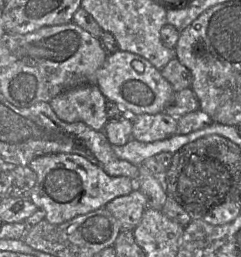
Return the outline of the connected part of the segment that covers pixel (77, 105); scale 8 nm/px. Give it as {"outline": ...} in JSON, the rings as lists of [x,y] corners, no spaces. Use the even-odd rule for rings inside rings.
{"outline":[[[87,83],[65,90],[49,103],[64,122],[84,122],[94,130],[103,131],[108,117],[106,97],[96,83]]]}

